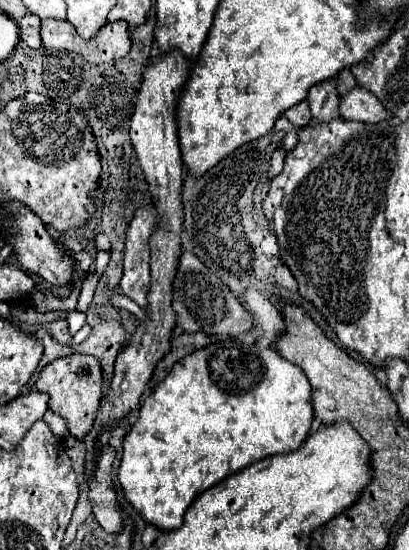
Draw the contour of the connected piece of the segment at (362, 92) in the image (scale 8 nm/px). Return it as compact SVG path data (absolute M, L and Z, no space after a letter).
M354 87L346 95L340 97L340 115L352 121L378 123L390 119L390 113L380 105L378 97L364 87Z

